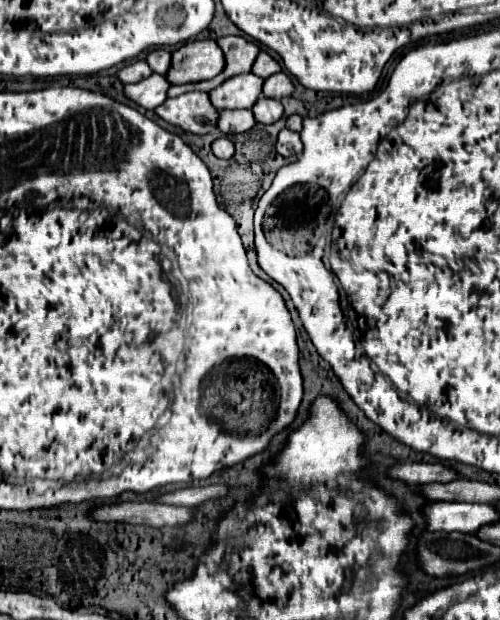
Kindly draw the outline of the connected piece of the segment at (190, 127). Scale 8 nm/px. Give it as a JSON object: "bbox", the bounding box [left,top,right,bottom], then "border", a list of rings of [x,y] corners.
{"bbox":[154,92,218,134],"border":[[[186,92],[178,98],[164,100],[154,112],[168,124],[180,126],[192,134],[208,134],[216,130],[218,110],[210,104],[206,92]]]}

